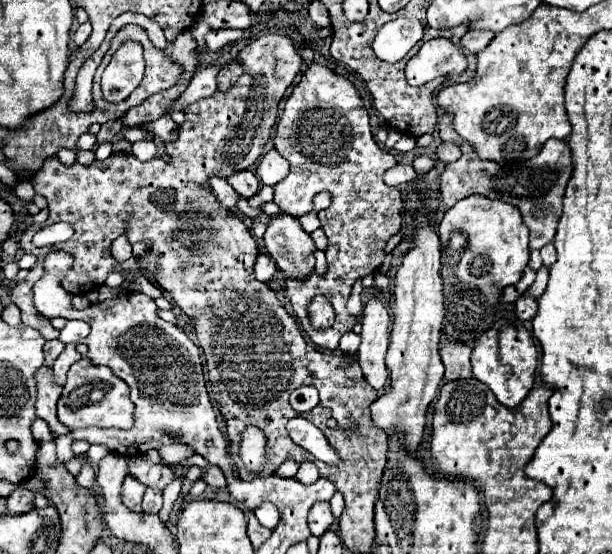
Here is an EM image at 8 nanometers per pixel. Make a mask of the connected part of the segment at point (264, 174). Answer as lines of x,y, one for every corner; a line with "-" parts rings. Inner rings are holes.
270,149
258,163
258,169
256,169
256,175
258,179
262,181
262,185
270,185
274,187
276,183
280,183
286,175
288,175
288,161
276,151
276,149

